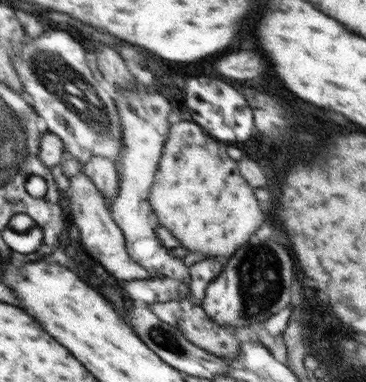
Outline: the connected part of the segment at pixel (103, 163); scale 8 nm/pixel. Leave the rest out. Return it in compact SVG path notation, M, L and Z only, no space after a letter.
M92 157L88 163L83 165L83 170L92 178L92 182L98 187L107 204L112 197L120 193L120 178L116 172L114 161L106 157Z

